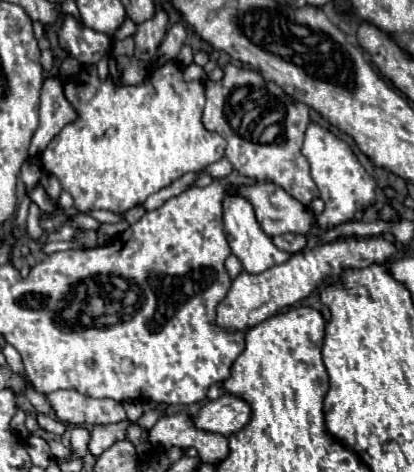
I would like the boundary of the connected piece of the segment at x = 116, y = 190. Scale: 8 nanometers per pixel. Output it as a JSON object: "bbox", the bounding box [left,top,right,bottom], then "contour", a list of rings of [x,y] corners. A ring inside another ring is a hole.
{"bbox":[41,63,225,215],"contour":[[[167,63],[161,69],[151,69],[139,87],[113,87],[111,79],[99,79],[95,65],[85,65],[81,79],[65,81],[65,97],[77,109],[79,119],[65,125],[59,135],[53,137],[41,155],[41,165],[47,173],[55,175],[61,187],[75,199],[79,213],[107,209],[121,215],[143,205],[149,195],[171,185],[185,173],[197,173],[225,155],[225,139],[215,131],[207,131],[201,121],[205,107],[203,81],[185,83],[181,75],[177,65]]]}

